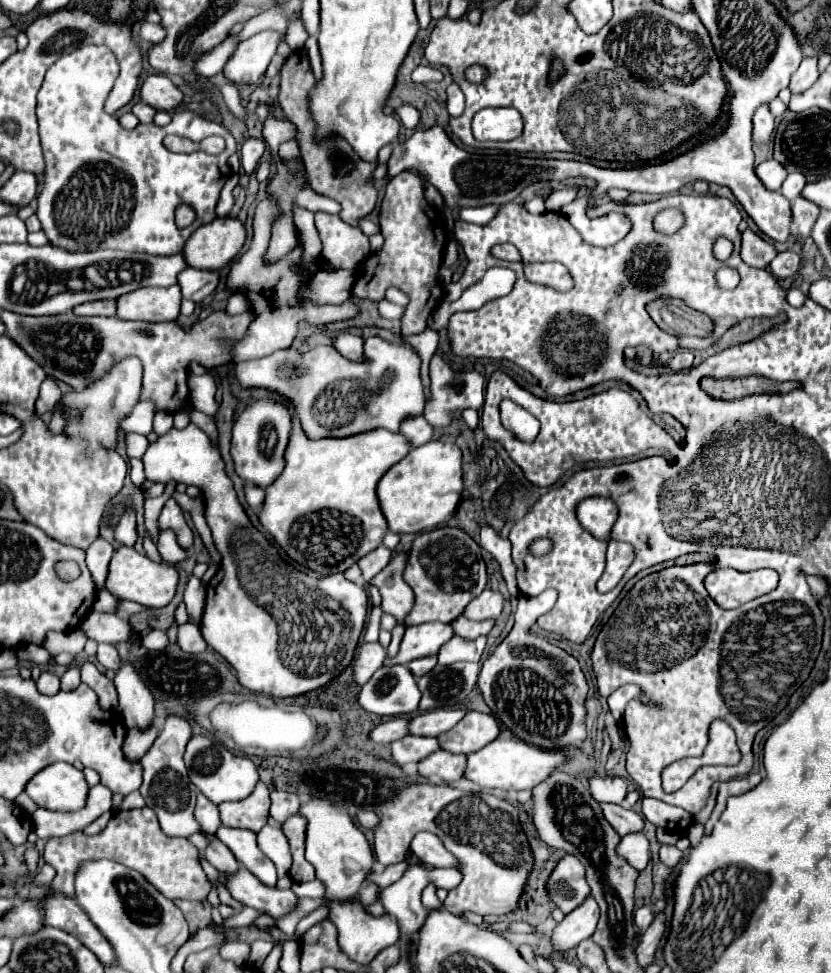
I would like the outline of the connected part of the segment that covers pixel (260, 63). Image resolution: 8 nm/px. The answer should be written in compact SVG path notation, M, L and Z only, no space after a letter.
M264 30L240 42L234 56L224 66L226 78L234 84L256 84L274 58L280 38L280 32Z

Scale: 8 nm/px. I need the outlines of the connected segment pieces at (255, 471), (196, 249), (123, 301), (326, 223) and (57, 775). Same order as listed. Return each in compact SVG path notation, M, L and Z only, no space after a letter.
M258 400L252 406L248 406L234 424L234 436L232 436L232 458L236 464L236 474L258 488L268 488L276 476L284 470L284 450L288 446L292 432L288 406L276 404L274 400Z
M216 218L198 228L184 246L188 266L222 270L234 260L246 242L246 228L238 218Z
M174 284L170 288L138 288L120 296L116 316L122 320L174 322L180 316L182 292Z
M316 212L316 228L322 240L320 266L328 268L358 268L370 256L368 236L360 228L344 224L340 216Z
M54 762L34 774L24 786L24 792L42 808L68 812L86 804L88 784L84 774L72 764Z

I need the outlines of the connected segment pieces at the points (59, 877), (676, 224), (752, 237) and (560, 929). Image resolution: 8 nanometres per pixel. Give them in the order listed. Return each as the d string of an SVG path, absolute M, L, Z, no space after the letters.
M148 806L134 810L118 810L108 822L108 826L96 836L74 832L72 836L48 840L44 848L44 862L56 870L50 888L68 898L74 898L74 876L82 862L102 858L116 858L116 862L140 872L152 886L156 886L170 900L182 898L202 902L206 900L212 888L198 862L198 850L186 838L166 836L156 820L156 814Z
M668 208L659 212L654 218L654 228L660 234L674 234L684 226L684 214L676 208Z
M750 228L742 232L742 260L754 268L766 268L776 258L776 248L754 234Z
M588 896L576 910L564 916L560 924L556 924L552 942L554 946L564 952L578 946L582 940L590 938L598 924L598 904L594 896Z

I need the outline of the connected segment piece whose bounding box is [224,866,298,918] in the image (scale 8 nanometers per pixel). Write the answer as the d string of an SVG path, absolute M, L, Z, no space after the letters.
M240 866L236 872L226 876L226 888L230 894L240 900L246 906L264 910L268 916L278 918L288 914L296 906L296 894L292 890L278 890L264 886L252 872L248 872L244 866Z

